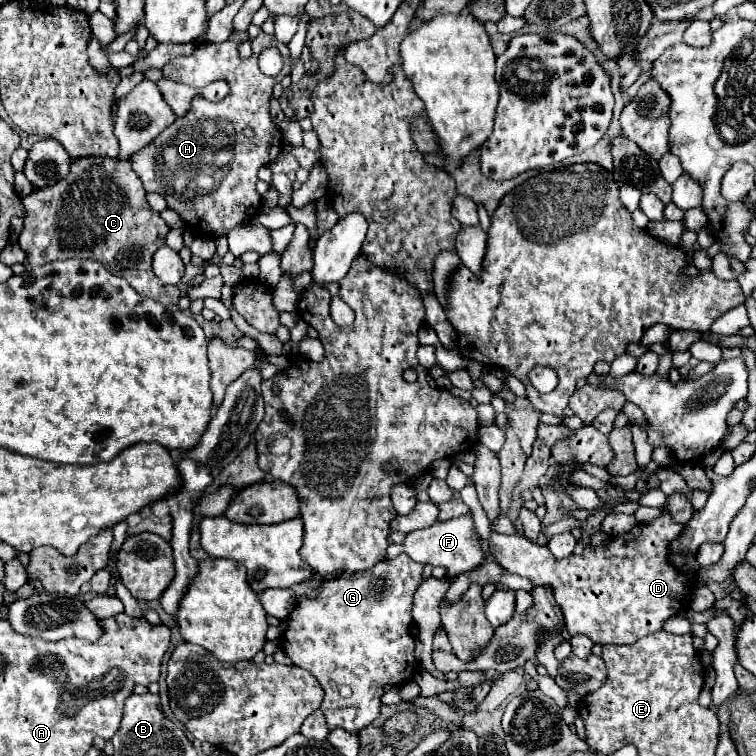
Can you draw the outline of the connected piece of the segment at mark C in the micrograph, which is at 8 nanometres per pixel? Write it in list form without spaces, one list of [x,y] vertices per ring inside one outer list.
[[[76,158],[64,180],[34,190],[22,202],[26,218],[18,242],[26,252],[26,270],[54,260],[96,260],[108,272],[124,276],[140,294],[164,306],[178,304],[180,290],[176,286],[164,286],[152,272],[152,256],[166,242],[170,226],[146,202],[146,190],[132,170],[130,158]]]

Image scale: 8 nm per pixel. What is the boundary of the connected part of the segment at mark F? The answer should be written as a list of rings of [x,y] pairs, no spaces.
[[[470,514],[460,516],[460,518],[452,518],[448,522],[436,522],[434,526],[424,528],[422,532],[408,534],[402,544],[390,544],[388,546],[384,560],[396,558],[402,552],[406,552],[412,560],[420,560],[422,564],[444,566],[450,576],[458,576],[460,572],[468,572],[474,566],[480,566],[484,562],[484,554],[482,554],[480,544],[478,544],[478,532],[474,528],[474,522],[472,522]]]

